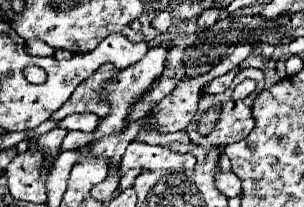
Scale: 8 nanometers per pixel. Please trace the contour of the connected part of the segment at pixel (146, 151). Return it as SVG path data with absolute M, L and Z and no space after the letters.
M131 142L127 146L127 152L121 160L119 172L125 174L133 168L145 168L145 170L159 170L159 168L175 168L175 170L187 170L195 166L193 154L179 154L173 152L169 146L149 146L141 142Z

